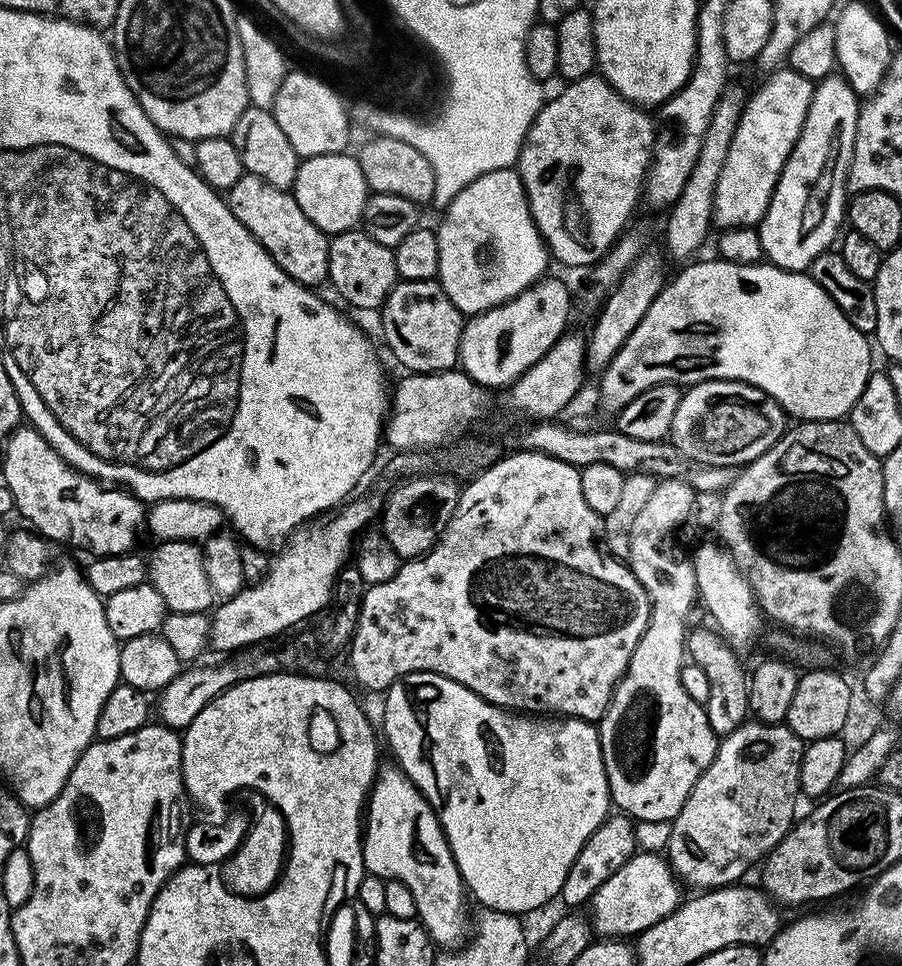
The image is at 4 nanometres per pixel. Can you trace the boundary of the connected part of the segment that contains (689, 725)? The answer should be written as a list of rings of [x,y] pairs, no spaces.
[[[661,479],[656,485],[654,494],[650,496],[650,502],[642,510],[636,535],[630,540],[632,552],[636,555],[630,560],[630,564],[638,577],[639,587],[650,601],[648,624],[644,628],[644,633],[640,635],[638,646],[634,646],[634,654],[624,671],[624,677],[617,682],[616,689],[612,691],[608,709],[604,711],[604,717],[598,721],[598,731],[611,803],[615,807],[617,804],[620,807],[617,809],[623,815],[631,816],[636,822],[645,820],[648,824],[664,825],[671,822],[682,810],[686,798],[690,798],[694,782],[698,782],[700,775],[714,760],[718,743],[714,730],[710,730],[704,705],[694,702],[694,698],[690,698],[690,694],[682,690],[680,678],[680,667],[686,662],[688,611],[691,610],[692,603],[697,603],[698,600],[696,566],[689,559],[690,549],[697,543],[696,499],[698,493],[687,479]]]

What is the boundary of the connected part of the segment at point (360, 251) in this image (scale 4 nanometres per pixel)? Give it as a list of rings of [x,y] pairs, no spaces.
[[[363,230],[335,233],[328,242],[327,283],[356,308],[383,308],[390,290],[398,283],[392,249],[382,246],[382,242],[374,242]]]

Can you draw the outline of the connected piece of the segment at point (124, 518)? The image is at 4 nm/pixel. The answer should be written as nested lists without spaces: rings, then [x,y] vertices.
[[[31,426],[17,427],[2,446],[2,452],[2,483],[14,494],[16,512],[24,515],[40,535],[61,545],[85,544],[96,556],[113,556],[137,547],[136,539],[146,528],[145,501],[127,490],[105,486],[85,476],[65,462],[44,435]]]

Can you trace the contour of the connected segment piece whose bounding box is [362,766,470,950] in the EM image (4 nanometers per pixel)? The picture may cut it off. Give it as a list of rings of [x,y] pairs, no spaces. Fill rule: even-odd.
[[[381,767],[376,773],[375,783],[371,787],[366,801],[366,823],[362,828],[364,867],[373,876],[385,881],[401,880],[414,894],[416,914],[433,945],[444,950],[452,950],[465,943],[470,932],[470,912],[464,909],[466,889],[460,879],[460,871],[454,862],[454,854],[448,845],[448,839],[440,825],[437,809],[428,803],[428,799],[409,782],[399,767]]]

